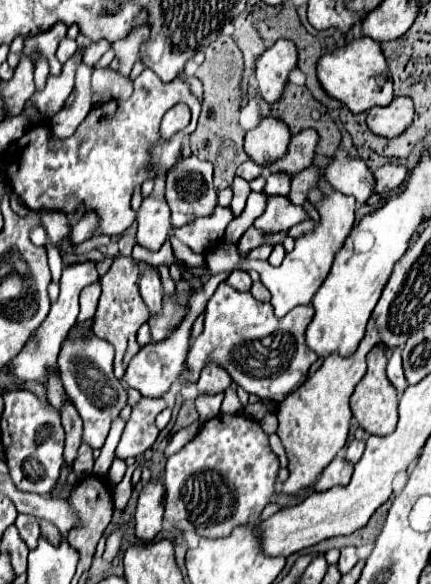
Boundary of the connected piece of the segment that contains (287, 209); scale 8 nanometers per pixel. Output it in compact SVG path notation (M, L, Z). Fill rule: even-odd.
M271 197L267 201L265 213L255 221L255 229L263 235L273 235L291 229L295 223L307 219L303 207L293 205L287 197Z

